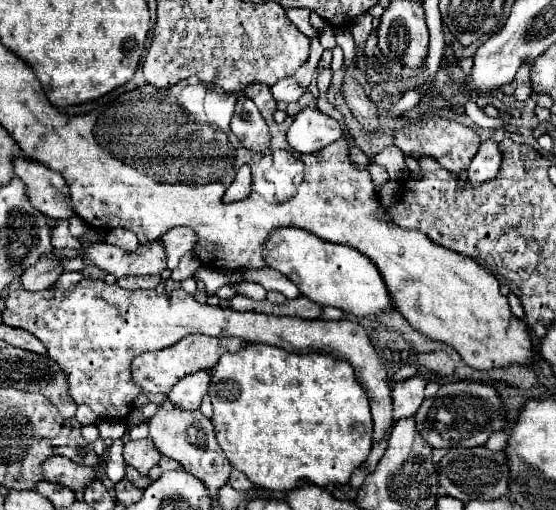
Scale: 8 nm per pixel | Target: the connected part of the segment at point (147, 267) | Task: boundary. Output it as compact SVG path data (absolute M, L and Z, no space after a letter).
M160 241L138 245L138 251L134 253L122 251L110 243L94 243L90 249L80 247L80 251L86 253L96 267L112 273L114 277L160 275L166 269L166 253Z

